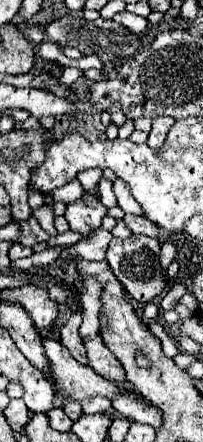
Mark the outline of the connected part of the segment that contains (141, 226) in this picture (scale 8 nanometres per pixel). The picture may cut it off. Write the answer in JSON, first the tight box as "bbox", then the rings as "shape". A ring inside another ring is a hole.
{"bbox":[123,214,159,238],"shape":[[[125,214],[125,216],[123,216],[123,222],[125,222],[125,226],[127,226],[133,234],[145,234],[145,236],[151,236],[151,238],[157,238],[157,236],[159,236],[159,228],[157,228],[155,224],[151,224],[145,216]]]}

